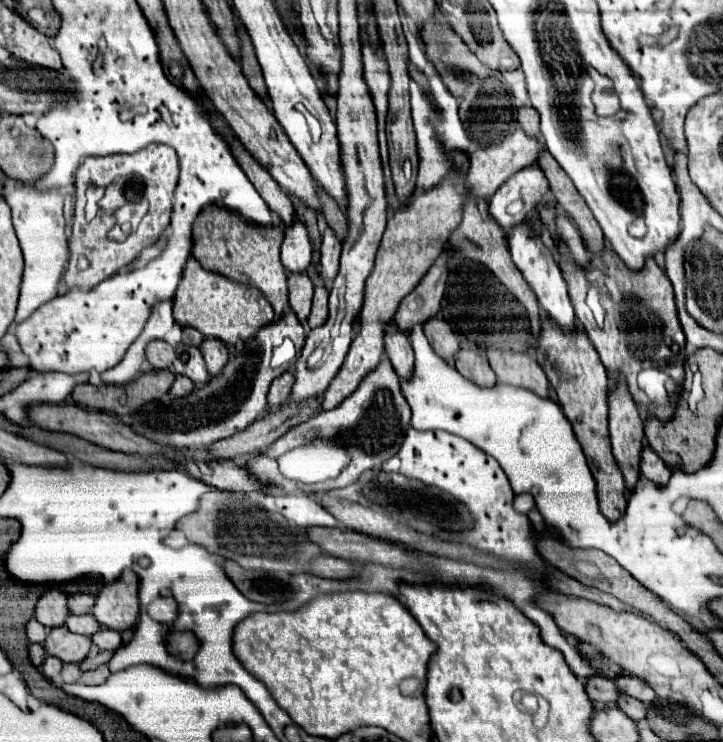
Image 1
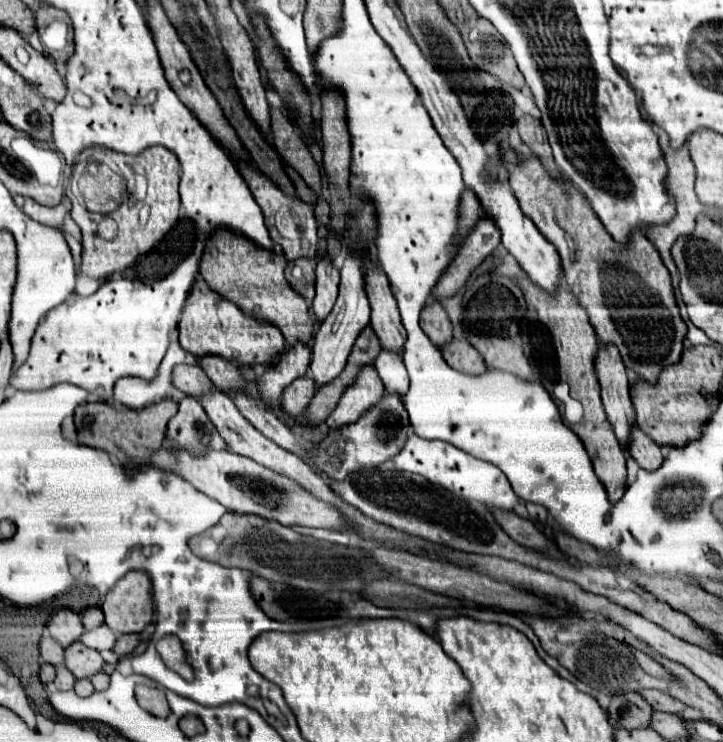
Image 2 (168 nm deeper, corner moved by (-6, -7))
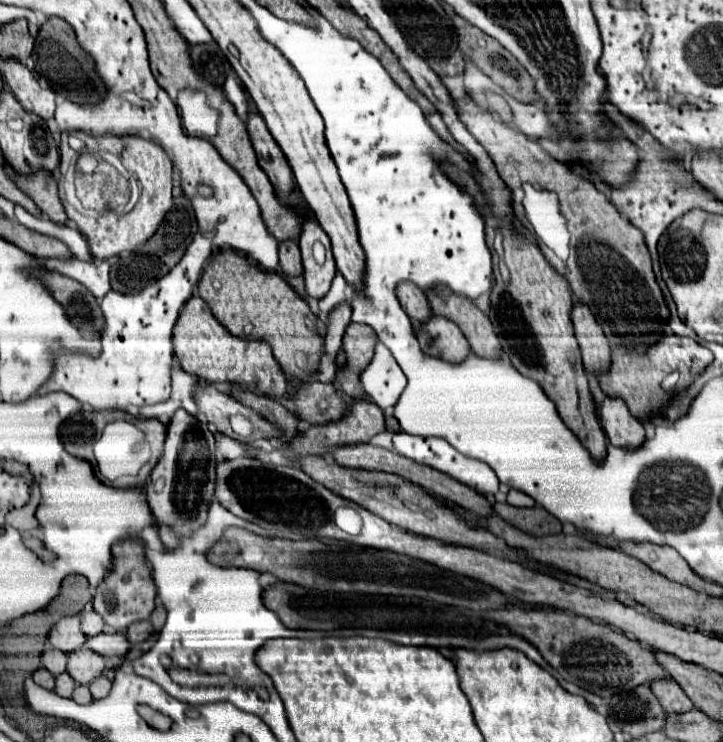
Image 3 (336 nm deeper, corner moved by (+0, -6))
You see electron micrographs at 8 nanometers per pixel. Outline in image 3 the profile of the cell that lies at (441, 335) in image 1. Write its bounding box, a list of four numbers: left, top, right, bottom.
[396,281,430,325]

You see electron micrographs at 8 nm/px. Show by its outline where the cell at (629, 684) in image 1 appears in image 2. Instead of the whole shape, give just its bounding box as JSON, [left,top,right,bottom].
[640,690,684,714]

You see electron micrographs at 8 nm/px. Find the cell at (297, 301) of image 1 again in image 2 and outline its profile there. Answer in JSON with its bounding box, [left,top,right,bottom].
[286,258,316,304]

